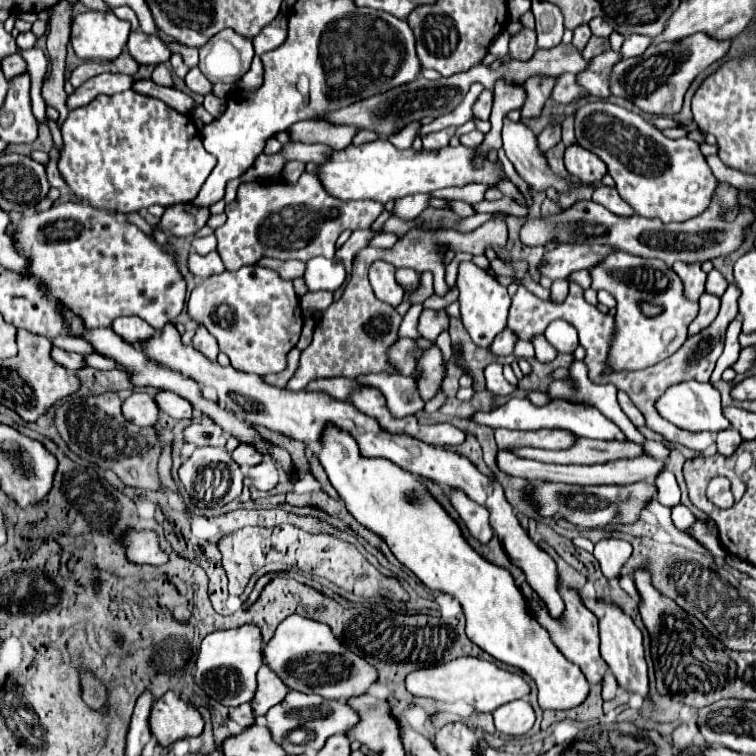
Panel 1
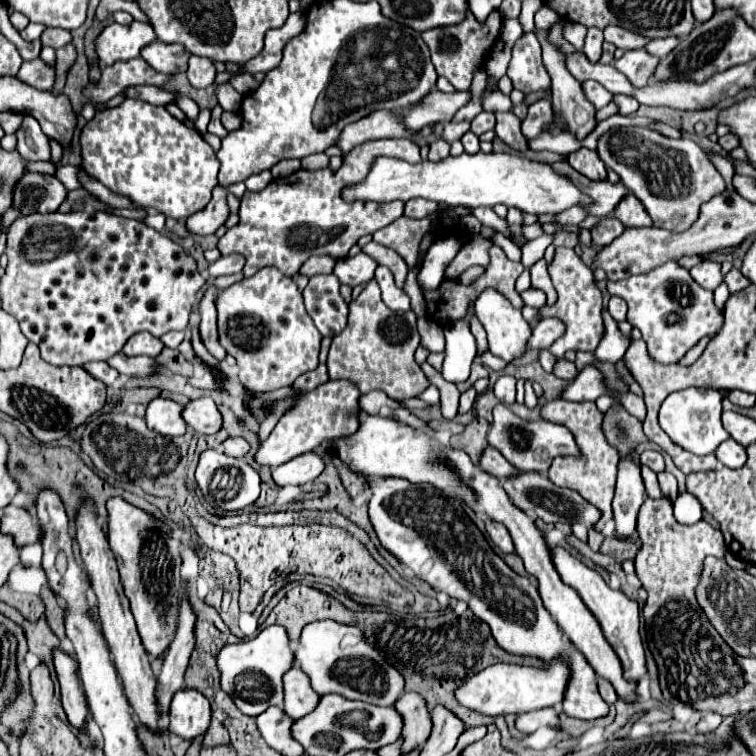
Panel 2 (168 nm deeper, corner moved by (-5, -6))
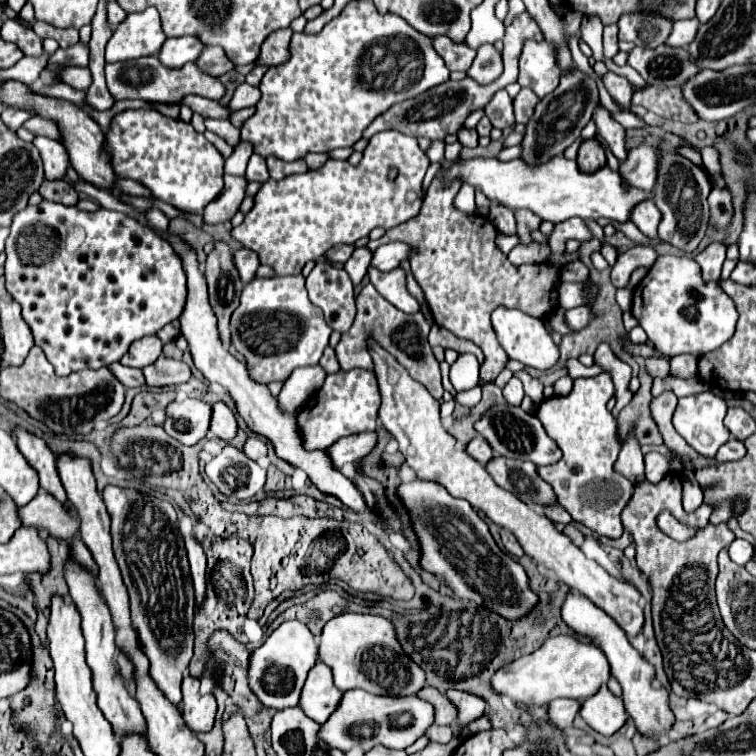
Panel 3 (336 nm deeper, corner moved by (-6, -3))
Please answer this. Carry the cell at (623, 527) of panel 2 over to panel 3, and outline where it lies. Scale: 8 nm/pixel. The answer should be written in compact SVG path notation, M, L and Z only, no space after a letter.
M634 430L628 434L628 438L622 444L618 462L616 462L616 470L620 474L624 474L628 480L632 480L634 484L644 478L644 454L640 450L640 442L634 434Z

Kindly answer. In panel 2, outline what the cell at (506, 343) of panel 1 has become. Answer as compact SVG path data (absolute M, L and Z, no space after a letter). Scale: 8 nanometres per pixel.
M543 319L541 323L537 323L533 327L533 333L529 337L529 349L531 351L539 351L539 349L547 349L561 333L563 333L563 325L557 319Z

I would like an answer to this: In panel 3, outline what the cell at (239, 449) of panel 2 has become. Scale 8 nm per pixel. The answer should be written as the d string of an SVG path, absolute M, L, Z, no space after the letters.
M250 436L248 442L246 442L246 446L244 446L244 452L246 452L248 458L258 460L258 458L262 458L262 456L268 454L268 446L258 436Z

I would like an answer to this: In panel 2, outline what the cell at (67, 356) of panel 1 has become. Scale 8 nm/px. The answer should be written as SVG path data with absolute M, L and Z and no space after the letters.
M89 361L89 365L83 365L85 371L89 371L89 375L97 377L97 381L105 383L105 385L113 385L113 381L117 379L117 371L111 369L105 361Z

